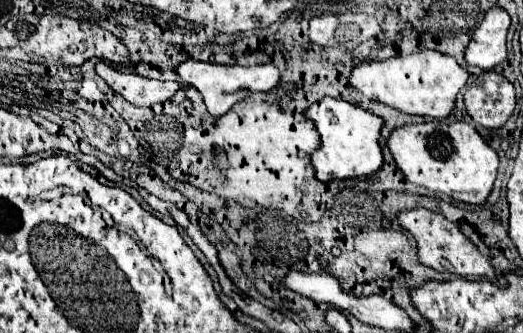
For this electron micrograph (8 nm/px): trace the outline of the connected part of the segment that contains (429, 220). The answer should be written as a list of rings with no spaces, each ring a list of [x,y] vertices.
[[[413,209],[413,211],[403,211],[399,215],[399,223],[415,237],[417,241],[417,251],[419,251],[419,261],[435,271],[441,273],[457,273],[461,277],[471,277],[471,275],[479,275],[479,277],[487,277],[489,281],[495,281],[495,269],[489,263],[489,259],[479,253],[479,249],[459,231],[459,227],[445,219],[439,213],[427,211],[427,209]]]

